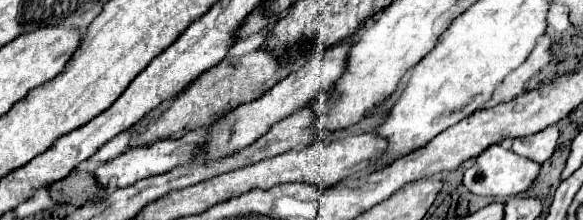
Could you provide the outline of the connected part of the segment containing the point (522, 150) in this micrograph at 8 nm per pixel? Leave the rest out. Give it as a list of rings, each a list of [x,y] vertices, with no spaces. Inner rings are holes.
[[[550,125],[534,135],[528,135],[522,139],[512,139],[512,151],[516,155],[522,155],[536,163],[544,163],[554,153],[556,141],[558,141],[558,127]]]

